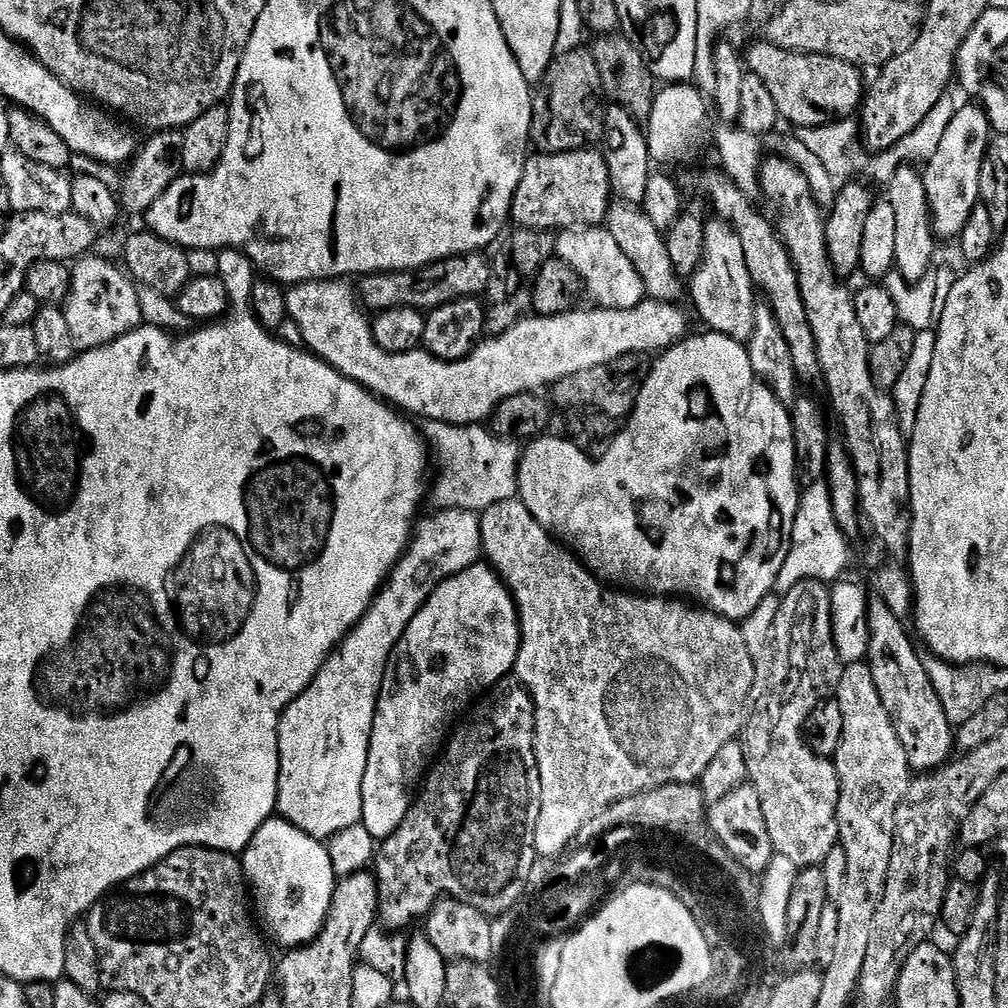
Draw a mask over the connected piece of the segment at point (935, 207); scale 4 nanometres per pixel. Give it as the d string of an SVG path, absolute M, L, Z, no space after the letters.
M967 103L957 107L937 152L926 162L925 168L928 169L922 172L928 204L932 210L932 230L941 241L955 241L959 238L970 214L981 203L982 166L989 155L988 143L994 137L994 129L986 110L979 103Z

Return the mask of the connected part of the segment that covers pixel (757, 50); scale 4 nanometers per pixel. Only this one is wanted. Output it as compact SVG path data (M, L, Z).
M761 42L761 44L754 45L753 48L749 50L748 54L746 52L746 68L749 73L762 78L762 82L764 82L767 89L770 90L771 97L774 98L774 102L776 103L779 112L779 119L784 122L789 120L791 123L790 125L795 127L820 127L823 124L833 124L836 121L847 120L855 117L857 113L861 111L866 95L866 80L864 84L865 73L857 68L855 64L851 64L845 60L839 60L833 56L819 56L818 54L810 54L809 52L792 52L788 48L780 48L776 44Z

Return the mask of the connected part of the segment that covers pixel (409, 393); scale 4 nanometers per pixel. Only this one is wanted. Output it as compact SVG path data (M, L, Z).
M337 278L335 280L309 280L307 284L298 284L287 289L288 300L288 315L289 321L296 323L296 328L300 331L300 336L305 340L307 351L314 356L319 356L325 364L329 364L335 372L341 372L348 380L353 380L356 384L361 384L366 391L371 392L372 395L380 397L381 400L395 406L401 413L412 414L414 412L418 416L424 416L427 421L441 420L444 424L459 424L461 426L476 426L481 422L487 421L495 412L496 407L511 396L517 396L523 392L539 393L541 390L547 389L549 386L556 384L562 378L566 378L570 374L576 374L582 370L590 370L594 366L602 366L603 364L612 364L616 360L622 359L624 356L629 356L635 352L643 352L645 354L659 354L665 348L670 348L674 344L679 344L681 340L689 335L688 316L680 309L679 303L668 304L664 300L654 300L646 298L638 306L627 308L626 310L618 310L617 308L602 308L599 306L589 307L589 312L580 312L581 310L573 310L571 312L564 312L561 316L541 316L539 314L529 315L523 318L513 326L512 329L506 330L501 336L493 336L485 339L483 342L477 344L476 349L461 360L439 360L436 356L432 356L429 352L417 350L414 352L403 352L402 354L394 354L382 350L382 346L378 346L378 342L372 333L372 320L369 313L366 311L355 287L352 288L347 279Z

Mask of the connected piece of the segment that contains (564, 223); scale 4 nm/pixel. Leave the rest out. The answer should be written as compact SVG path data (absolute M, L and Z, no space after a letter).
M589 146L562 154L532 154L514 194L511 219L525 230L567 230L603 225L614 200L608 158Z

